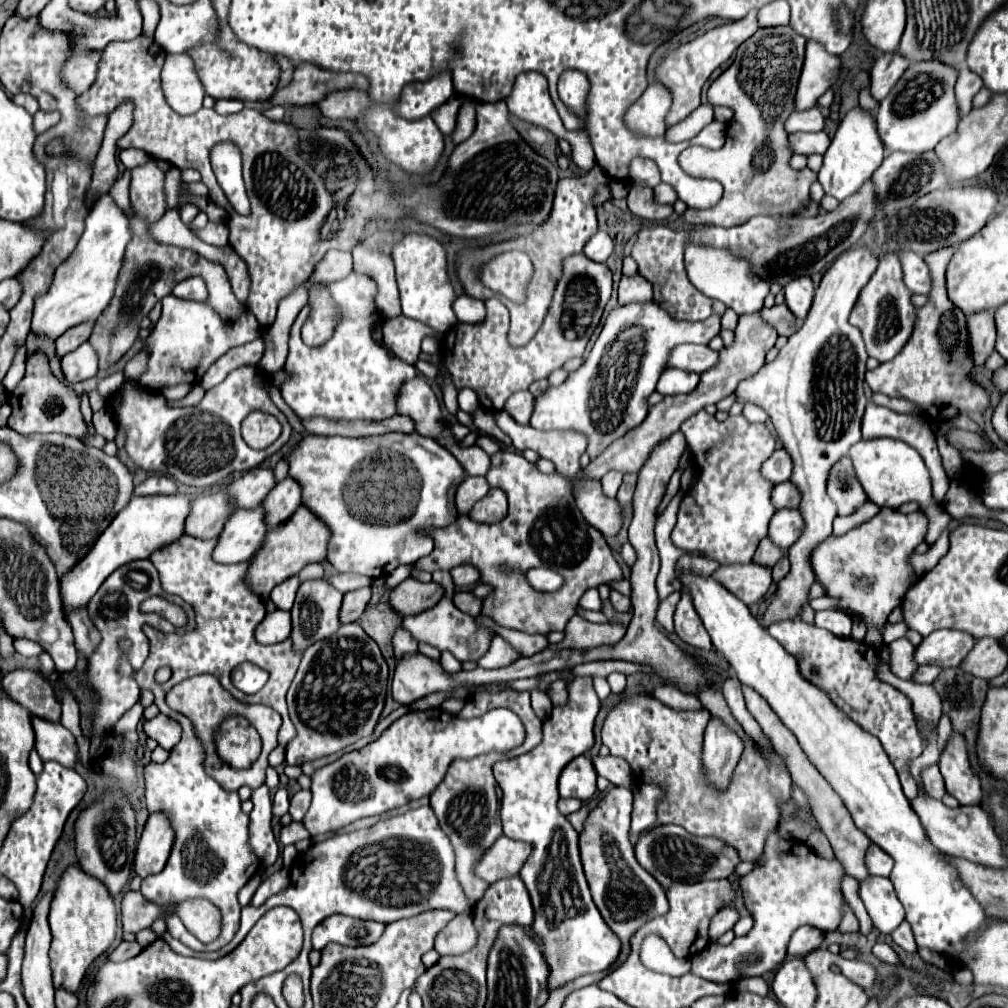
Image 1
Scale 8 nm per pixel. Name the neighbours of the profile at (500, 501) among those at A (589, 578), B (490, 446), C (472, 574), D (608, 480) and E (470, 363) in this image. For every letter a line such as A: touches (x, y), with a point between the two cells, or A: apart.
A: touches (503, 517)
B: apart
C: apart
D: apart
E: apart

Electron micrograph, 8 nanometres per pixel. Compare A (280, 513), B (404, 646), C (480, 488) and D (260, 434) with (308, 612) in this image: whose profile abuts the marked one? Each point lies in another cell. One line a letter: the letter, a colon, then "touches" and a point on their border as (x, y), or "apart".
A: apart
B: apart
C: apart
D: apart

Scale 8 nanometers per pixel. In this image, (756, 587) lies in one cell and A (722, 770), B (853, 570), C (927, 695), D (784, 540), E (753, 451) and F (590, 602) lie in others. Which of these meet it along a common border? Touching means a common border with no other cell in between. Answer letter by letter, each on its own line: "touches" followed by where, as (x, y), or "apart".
A: apart
B: apart
C: apart
D: apart
E: touches (736, 562)
F: apart

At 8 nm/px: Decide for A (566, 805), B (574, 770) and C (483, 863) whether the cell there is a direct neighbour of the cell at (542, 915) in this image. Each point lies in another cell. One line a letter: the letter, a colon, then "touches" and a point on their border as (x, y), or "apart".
A: touches (559, 809)
B: touches (562, 770)
C: touches (515, 839)

